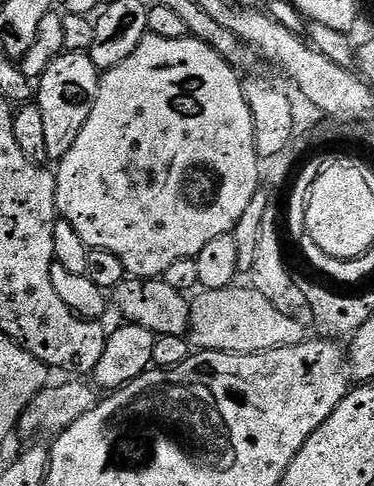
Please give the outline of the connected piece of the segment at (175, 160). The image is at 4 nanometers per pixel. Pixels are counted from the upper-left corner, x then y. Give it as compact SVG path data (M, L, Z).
M148 34L139 45L139 49L135 49L135 53L127 57L127 61L115 65L100 76L91 117L87 117L87 125L83 125L75 145L71 145L70 151L55 167L57 214L71 225L75 225L75 233L83 237L83 241L89 248L94 251L115 253L123 261L126 276L134 279L156 279L164 276L165 270L174 261L192 259L210 241L215 241L215 237L230 234L236 227L239 217L243 217L247 205L251 205L251 197L255 197L259 189L260 183L257 182L261 179L261 171L257 168L259 156L255 145L251 109L247 109L247 101L243 97L242 80L237 79L233 70L235 70L234 64L227 62L222 55L215 53L215 49L211 49L211 45L203 41L192 37L168 39Z

